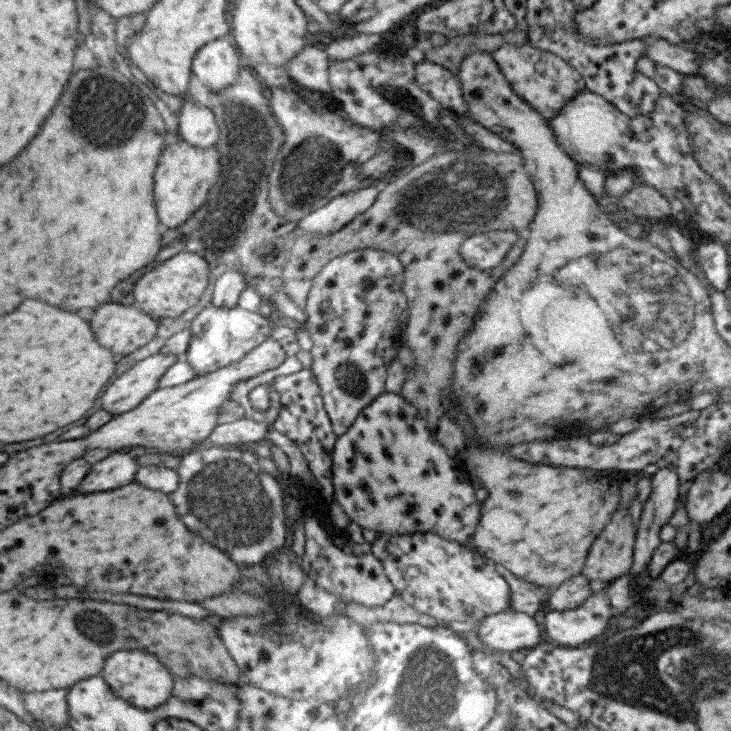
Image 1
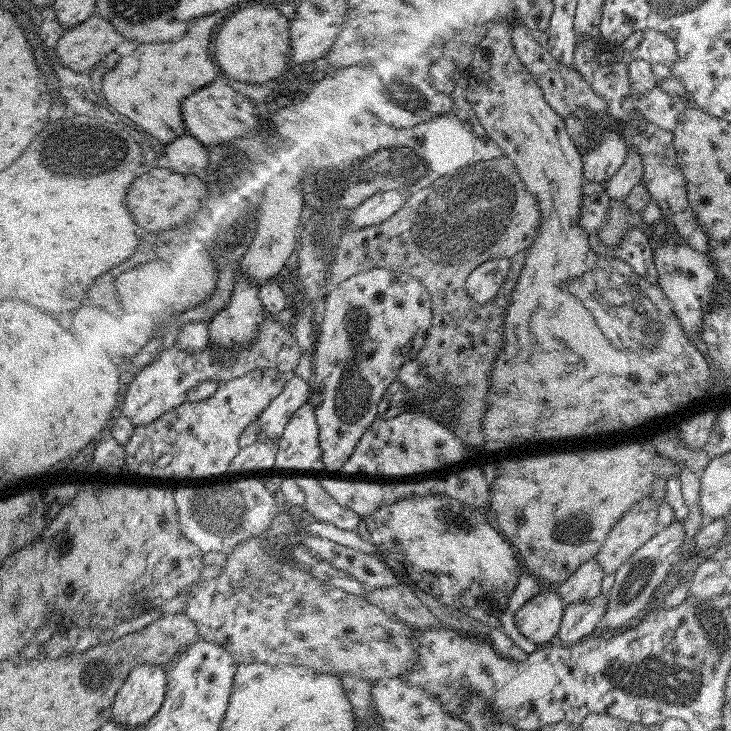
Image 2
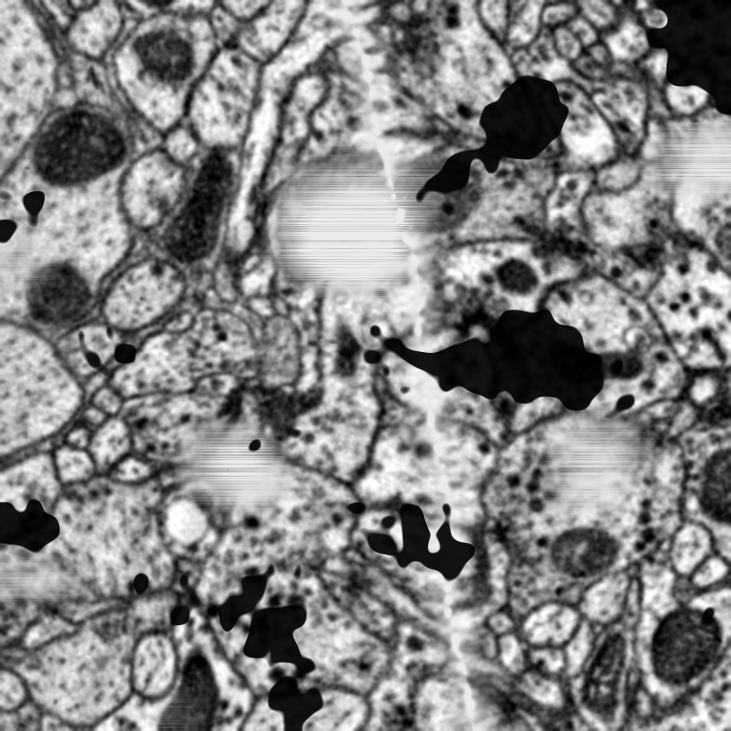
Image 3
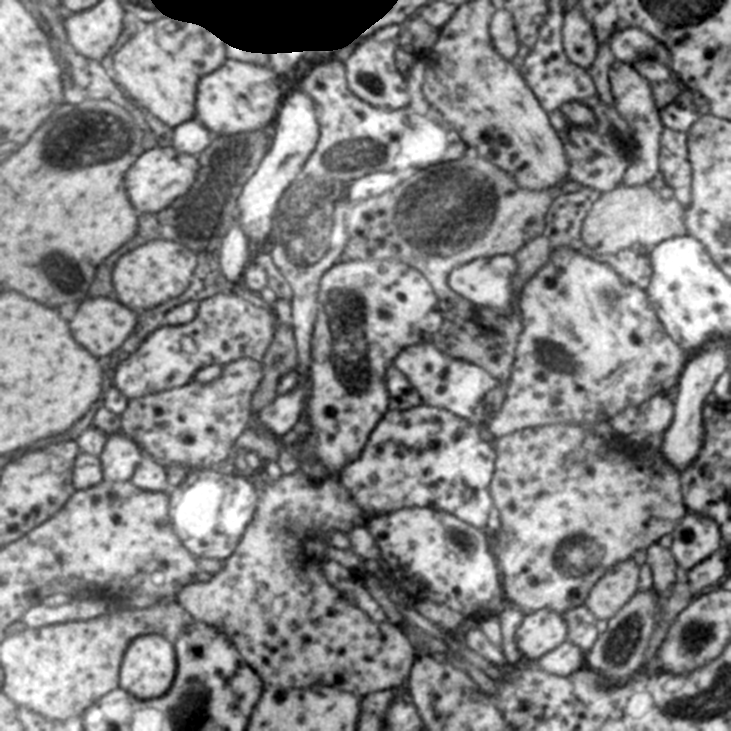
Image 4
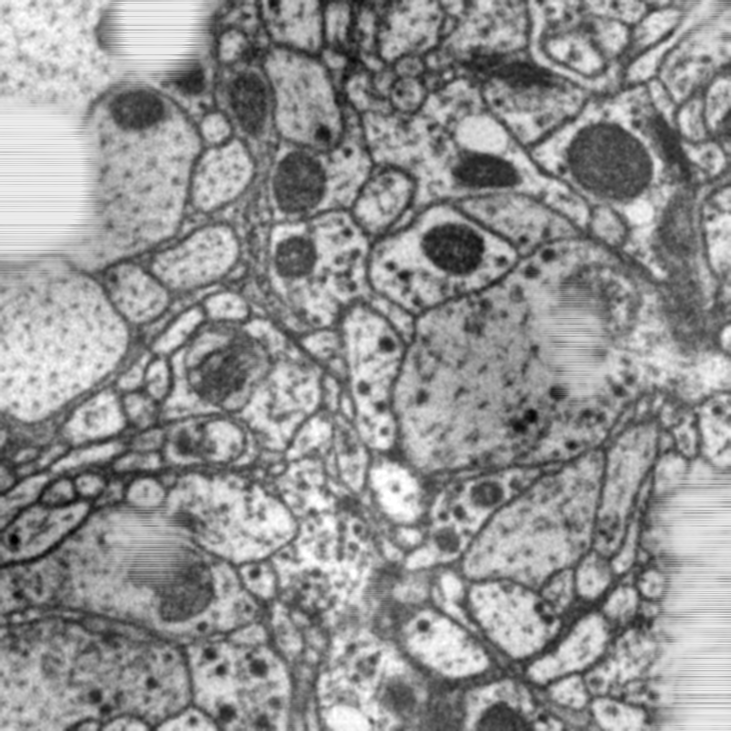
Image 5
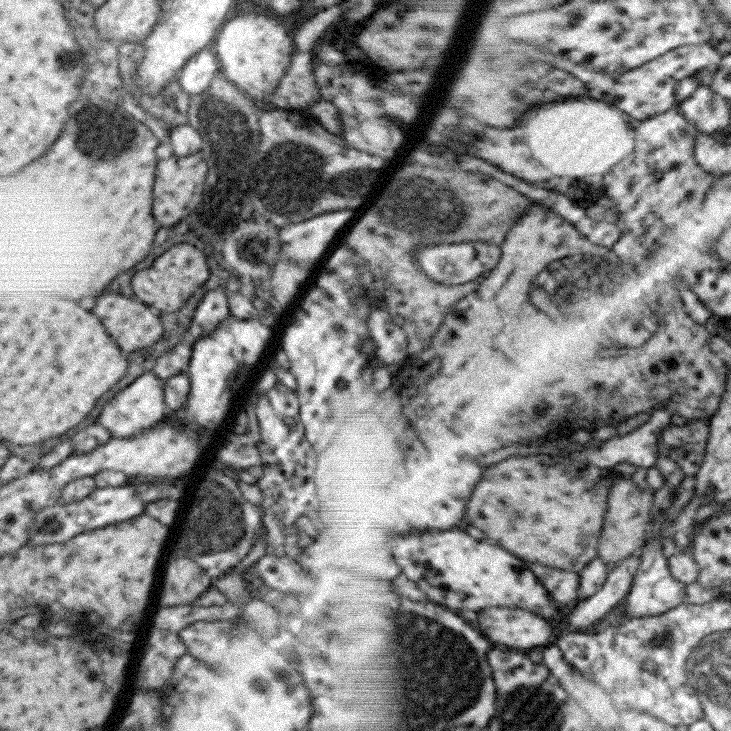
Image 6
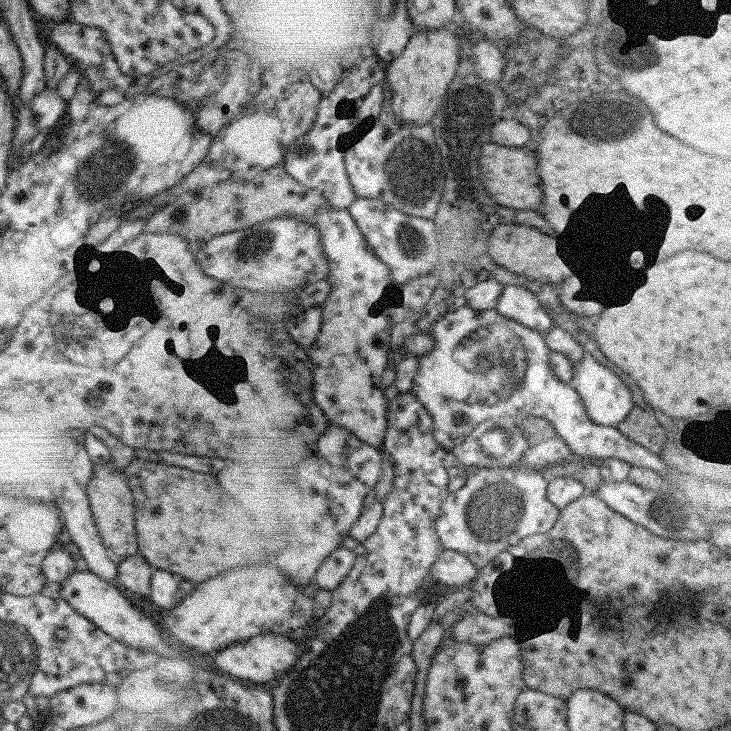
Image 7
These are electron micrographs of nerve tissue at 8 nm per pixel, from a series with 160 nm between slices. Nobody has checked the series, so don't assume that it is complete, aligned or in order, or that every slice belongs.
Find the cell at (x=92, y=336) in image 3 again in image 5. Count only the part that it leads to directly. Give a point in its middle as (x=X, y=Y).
(x=136, y=294)

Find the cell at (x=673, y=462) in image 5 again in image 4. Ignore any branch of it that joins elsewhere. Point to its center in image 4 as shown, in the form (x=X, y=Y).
(x=567, y=659)

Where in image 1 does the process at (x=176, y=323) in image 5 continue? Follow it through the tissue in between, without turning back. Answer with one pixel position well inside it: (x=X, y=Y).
(x=231, y=286)

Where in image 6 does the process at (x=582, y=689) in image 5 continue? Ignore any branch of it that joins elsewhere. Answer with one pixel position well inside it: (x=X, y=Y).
(x=597, y=703)

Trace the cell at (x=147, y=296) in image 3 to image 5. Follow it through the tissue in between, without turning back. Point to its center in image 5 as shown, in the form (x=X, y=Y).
(x=208, y=254)

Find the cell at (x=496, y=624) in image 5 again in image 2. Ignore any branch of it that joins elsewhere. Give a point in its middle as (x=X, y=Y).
(x=446, y=550)

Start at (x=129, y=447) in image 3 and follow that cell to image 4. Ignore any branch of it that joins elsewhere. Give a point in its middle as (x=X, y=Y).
(x=119, y=461)

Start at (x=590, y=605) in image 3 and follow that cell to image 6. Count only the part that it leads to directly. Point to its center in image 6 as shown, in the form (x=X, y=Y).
(x=628, y=519)

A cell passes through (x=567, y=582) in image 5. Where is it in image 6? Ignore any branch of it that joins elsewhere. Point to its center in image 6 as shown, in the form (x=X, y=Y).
(x=562, y=586)

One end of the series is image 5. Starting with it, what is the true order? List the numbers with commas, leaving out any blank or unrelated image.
5, 7, 6, 1, 2, 4, 3

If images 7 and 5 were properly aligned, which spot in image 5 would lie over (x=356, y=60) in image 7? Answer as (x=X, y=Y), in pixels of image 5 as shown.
(x=372, y=61)

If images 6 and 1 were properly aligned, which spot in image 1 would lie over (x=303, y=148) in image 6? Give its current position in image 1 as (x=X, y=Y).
(x=318, y=139)

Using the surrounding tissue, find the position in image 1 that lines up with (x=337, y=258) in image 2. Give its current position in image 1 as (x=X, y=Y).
(x=311, y=250)

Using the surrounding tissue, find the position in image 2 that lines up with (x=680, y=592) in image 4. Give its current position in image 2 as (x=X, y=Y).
(x=690, y=554)

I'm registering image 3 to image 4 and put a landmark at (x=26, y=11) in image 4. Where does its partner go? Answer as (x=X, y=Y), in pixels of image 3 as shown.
(x=38, y=3)

